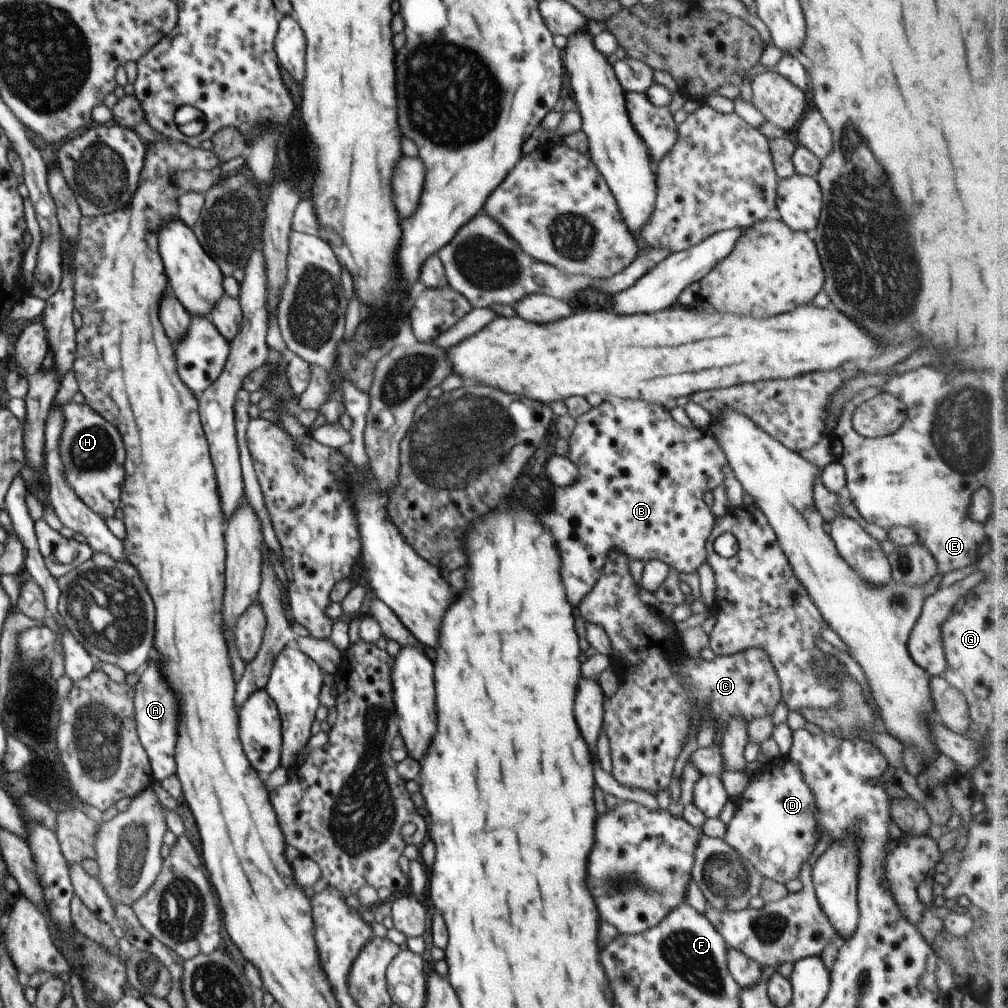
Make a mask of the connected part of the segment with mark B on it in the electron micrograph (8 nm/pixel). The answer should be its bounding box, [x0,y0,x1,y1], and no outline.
[540,395,732,608]

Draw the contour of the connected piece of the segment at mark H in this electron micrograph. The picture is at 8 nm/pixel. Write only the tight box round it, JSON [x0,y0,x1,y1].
[59,402,124,519]

